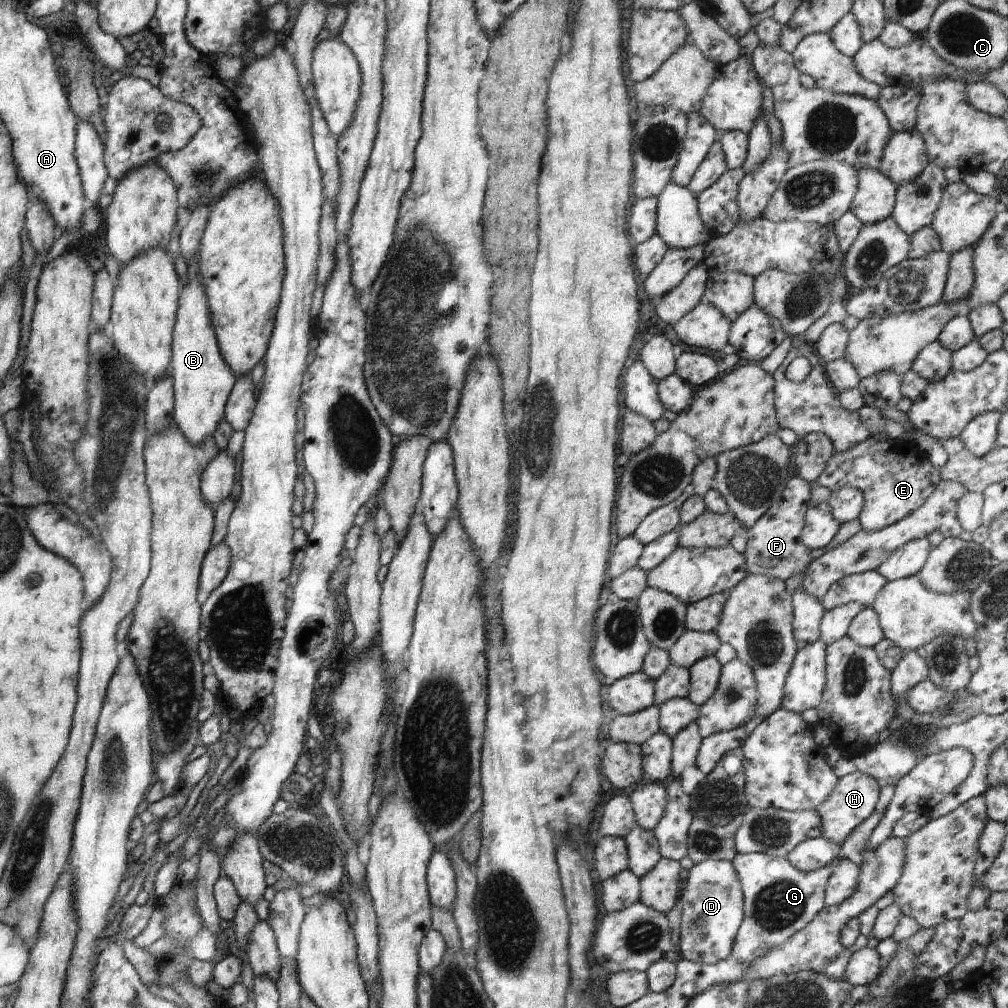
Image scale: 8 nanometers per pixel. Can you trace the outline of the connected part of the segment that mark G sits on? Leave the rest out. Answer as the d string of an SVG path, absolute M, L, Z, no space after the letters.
M738 853L732 864L743 892L743 920L736 933L731 956L738 962L752 964L766 952L780 948L788 938L806 928L824 904L824 888L832 874L832 863L804 872L784 857L764 853Z

